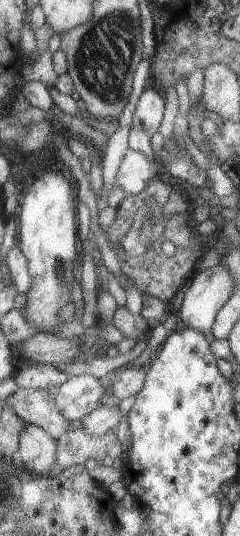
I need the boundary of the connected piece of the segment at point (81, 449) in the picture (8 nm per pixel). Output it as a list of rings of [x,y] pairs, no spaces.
[[[78,428],[77,430],[68,430],[64,435],[61,435],[58,439],[58,453],[57,453],[57,467],[58,471],[64,471],[67,467],[75,466],[75,465],[82,465],[88,461],[88,459],[94,459],[97,462],[101,461],[106,457],[106,455],[118,455],[121,451],[120,448],[120,442],[116,438],[114,438],[110,433],[114,433],[114,431],[109,431],[106,435],[103,435],[102,437],[96,437],[93,435],[90,435],[89,433],[86,433],[86,430]]]

